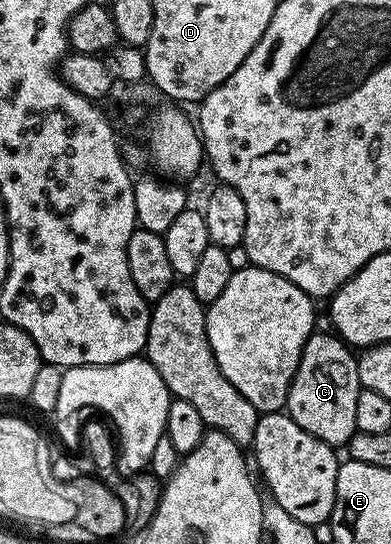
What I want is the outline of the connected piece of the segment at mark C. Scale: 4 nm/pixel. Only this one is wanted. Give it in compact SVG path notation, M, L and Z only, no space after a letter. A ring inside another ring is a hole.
M315 332L304 344L302 359L296 368L284 410L292 420L296 420L296 424L300 424L300 428L304 428L304 432L329 446L345 447L358 428L356 400L359 389L355 351L333 332Z

